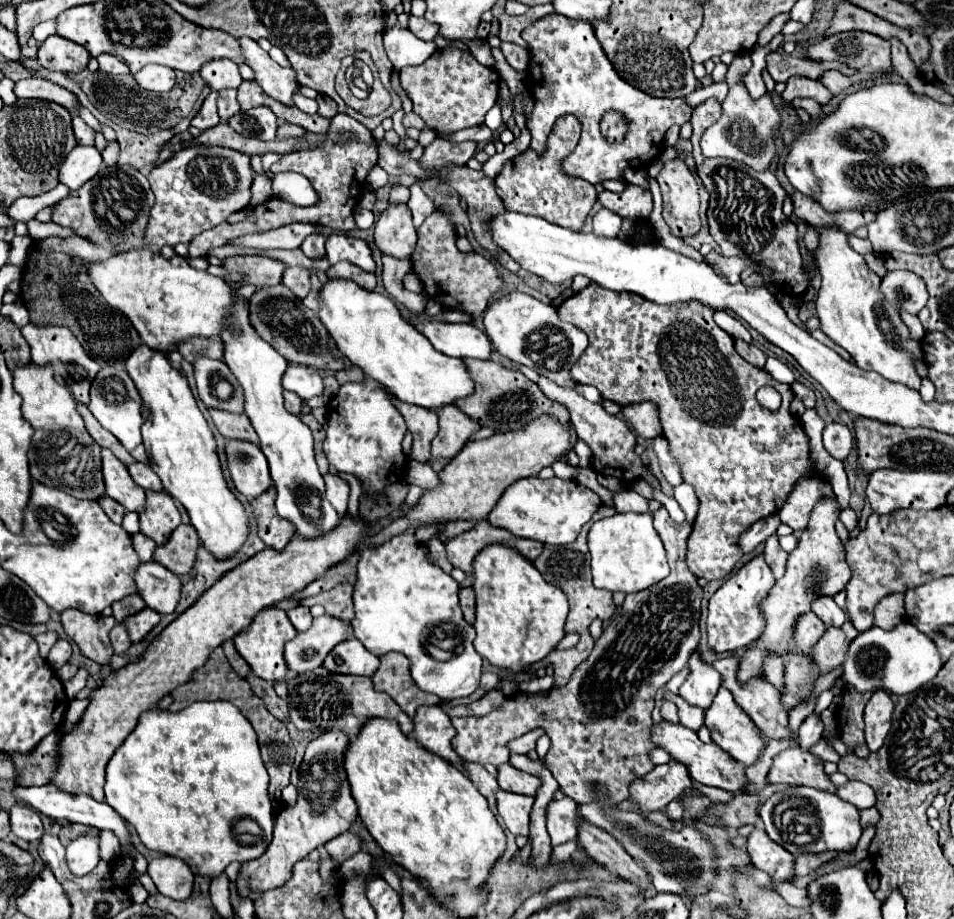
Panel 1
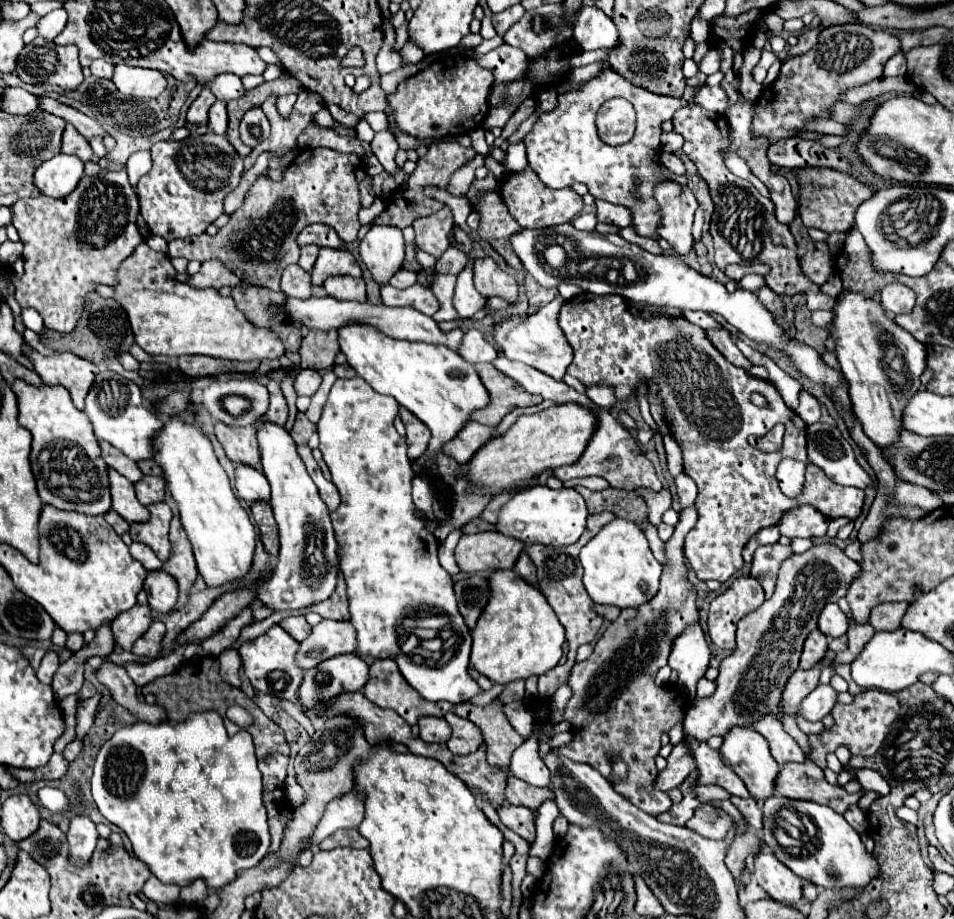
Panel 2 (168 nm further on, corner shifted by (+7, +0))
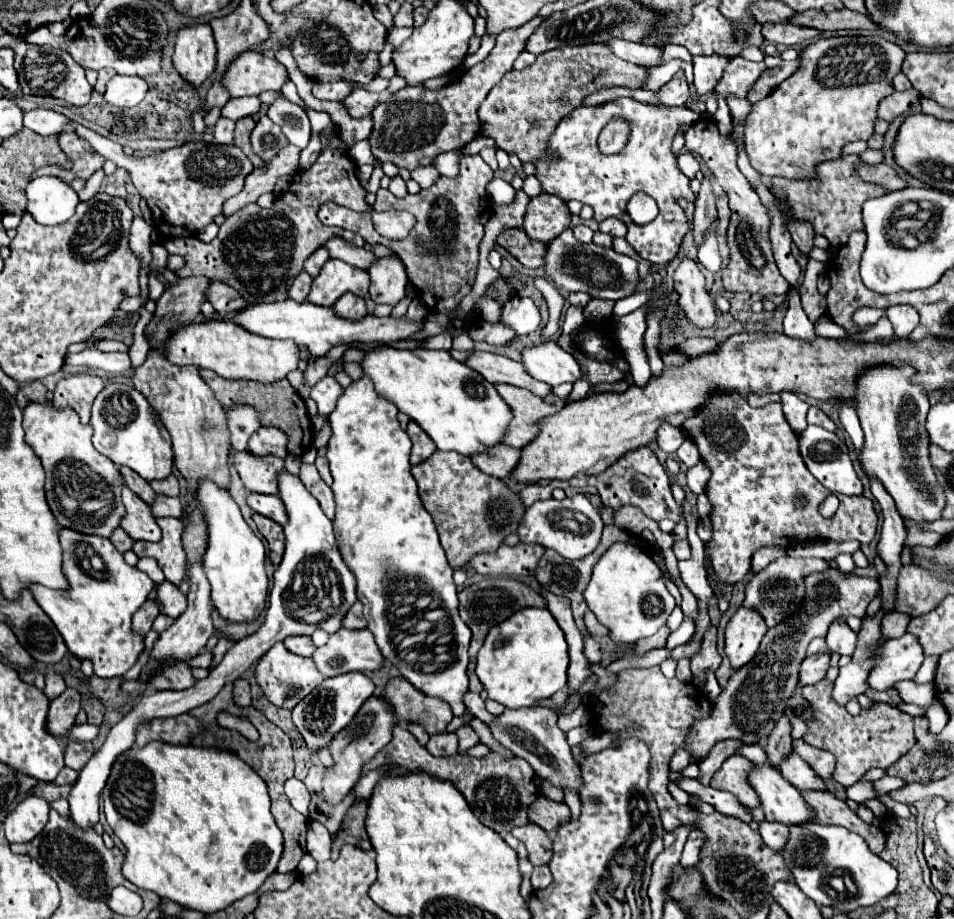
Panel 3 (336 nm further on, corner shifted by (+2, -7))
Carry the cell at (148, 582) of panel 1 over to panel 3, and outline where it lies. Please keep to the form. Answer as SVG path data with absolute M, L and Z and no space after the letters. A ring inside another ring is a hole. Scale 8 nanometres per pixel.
M163 582L157 586L157 602L161 614L177 618L187 608L187 596L171 582Z

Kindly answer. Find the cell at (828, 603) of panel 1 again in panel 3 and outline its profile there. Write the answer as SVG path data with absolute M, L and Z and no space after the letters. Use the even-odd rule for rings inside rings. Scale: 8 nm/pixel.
M837 618L827 632L827 646L831 652L837 654L847 654L851 656L857 644L857 634L847 626L847 622L843 618Z

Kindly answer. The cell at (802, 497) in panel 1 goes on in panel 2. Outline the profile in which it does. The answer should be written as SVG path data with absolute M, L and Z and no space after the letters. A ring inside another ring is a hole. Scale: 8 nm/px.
M798 507L788 511L778 523L778 529L784 537L826 537L828 519L822 519L814 507Z

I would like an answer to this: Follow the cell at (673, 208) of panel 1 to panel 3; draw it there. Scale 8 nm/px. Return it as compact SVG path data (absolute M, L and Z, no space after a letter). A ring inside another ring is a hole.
M683 256L679 268L675 270L675 290L681 296L677 306L685 310L693 324L701 328L715 324L715 306L705 290L705 278L697 262L689 256Z

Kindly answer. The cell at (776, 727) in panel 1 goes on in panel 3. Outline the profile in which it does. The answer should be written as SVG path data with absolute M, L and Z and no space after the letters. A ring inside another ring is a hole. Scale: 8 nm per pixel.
M791 752L781 762L779 770L797 790L825 790L823 778L817 776L817 772L797 752Z

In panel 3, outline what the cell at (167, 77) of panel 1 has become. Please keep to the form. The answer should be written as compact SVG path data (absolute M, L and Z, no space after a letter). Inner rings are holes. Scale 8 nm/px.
M113 76L107 82L105 100L121 108L137 106L149 92L149 84L139 76Z

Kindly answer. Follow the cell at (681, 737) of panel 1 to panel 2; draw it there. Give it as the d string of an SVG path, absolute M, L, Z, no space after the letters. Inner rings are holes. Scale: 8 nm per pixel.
M688 739L688 743L690 743L690 751L694 751L696 767L698 771L702 771L702 785L718 785L726 789L730 795L742 799L750 797L742 779L722 763L720 753L716 749L710 749L706 743L698 743L694 739Z

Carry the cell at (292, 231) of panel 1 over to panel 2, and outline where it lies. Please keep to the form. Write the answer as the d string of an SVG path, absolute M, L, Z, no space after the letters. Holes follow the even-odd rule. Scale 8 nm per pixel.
M324 223L310 225L298 235L300 247L310 245L310 243L314 243L318 247L330 247L330 249L346 249L346 243L338 237L338 233L330 225L324 225Z

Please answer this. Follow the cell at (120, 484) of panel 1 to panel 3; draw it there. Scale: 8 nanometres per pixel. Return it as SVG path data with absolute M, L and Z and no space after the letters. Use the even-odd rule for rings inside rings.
M127 484L123 486L123 506L125 506L125 518L121 522L121 528L133 540L157 542L161 538L161 530L149 510L149 506Z

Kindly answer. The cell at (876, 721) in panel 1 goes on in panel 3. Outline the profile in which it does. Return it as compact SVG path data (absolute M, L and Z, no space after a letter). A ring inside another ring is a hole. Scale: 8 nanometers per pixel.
M829 680L803 686L803 696L811 702L815 716L815 722L807 722L809 732L803 736L803 740L815 748L831 752L837 758L833 780L843 786L855 784L869 768L889 768L915 744L911 716L903 714L891 704L877 702L871 706L871 710L861 710L859 716L851 716L843 706L837 706L831 700Z

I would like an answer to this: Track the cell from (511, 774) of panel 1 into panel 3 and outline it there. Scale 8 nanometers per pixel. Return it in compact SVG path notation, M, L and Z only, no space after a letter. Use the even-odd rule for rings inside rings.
M541 796L527 808L527 816L531 822L535 822L537 826L541 826L545 832L551 834L561 822L569 820L571 812L565 802L553 802L553 800Z

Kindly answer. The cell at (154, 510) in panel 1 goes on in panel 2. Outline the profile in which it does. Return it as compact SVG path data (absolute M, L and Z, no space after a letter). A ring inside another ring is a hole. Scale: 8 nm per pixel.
M154 503L148 507L150 521L146 523L132 523L130 525L130 537L132 541L148 545L160 561L168 561L170 557L170 541L168 541L168 529L172 519L172 509L166 503Z

